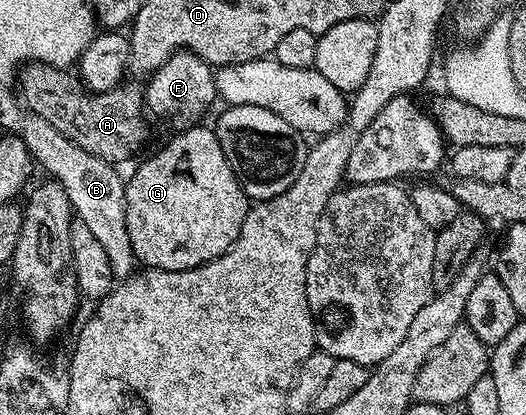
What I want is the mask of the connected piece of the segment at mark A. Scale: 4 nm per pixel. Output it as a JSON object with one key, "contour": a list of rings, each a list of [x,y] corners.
{"contour":[[[30,62],[24,65],[19,72],[19,96],[24,107],[42,116],[48,124],[55,126],[55,130],[59,130],[59,134],[87,150],[87,154],[95,154],[95,158],[121,166],[124,160],[131,159],[144,146],[145,135],[149,132],[145,125],[147,107],[142,89],[125,82],[106,92],[91,92],[71,73],[50,64]]]}

